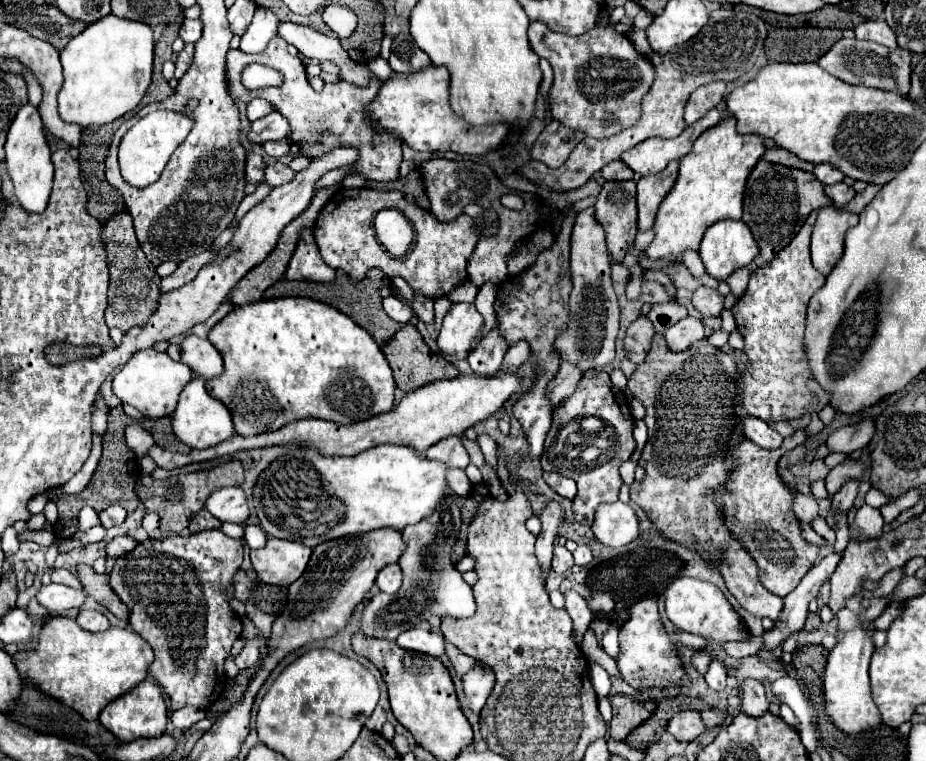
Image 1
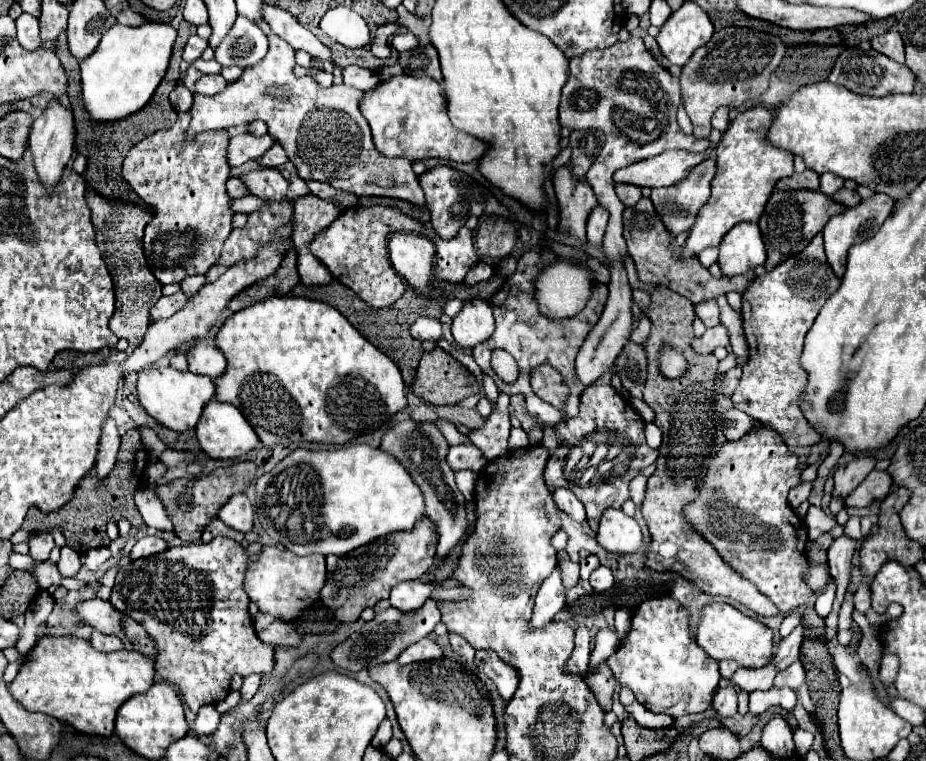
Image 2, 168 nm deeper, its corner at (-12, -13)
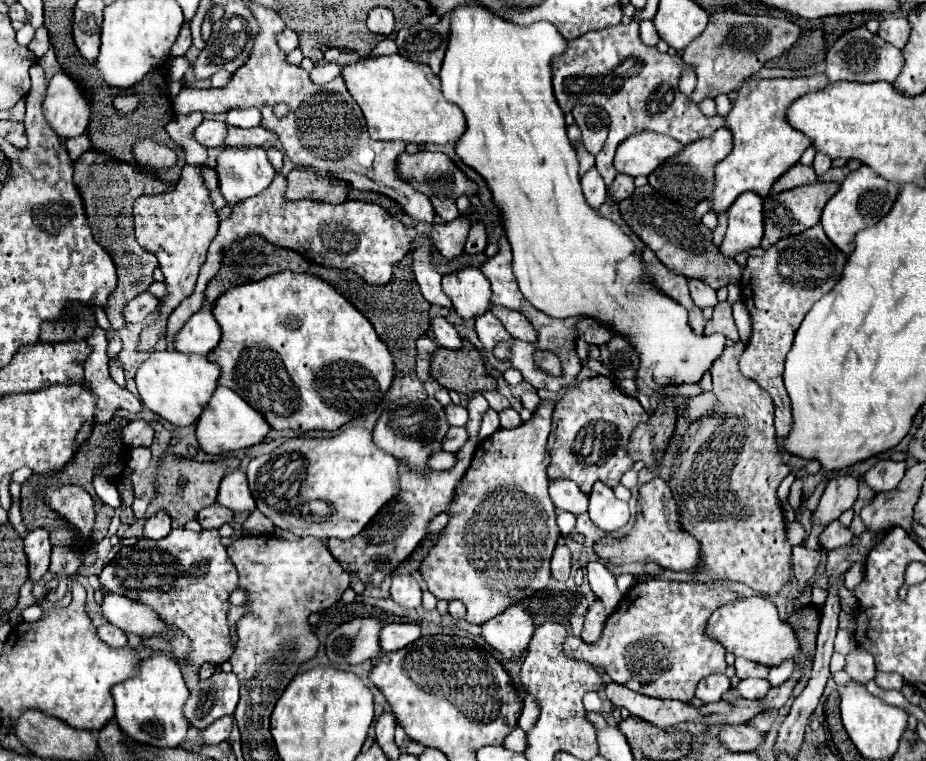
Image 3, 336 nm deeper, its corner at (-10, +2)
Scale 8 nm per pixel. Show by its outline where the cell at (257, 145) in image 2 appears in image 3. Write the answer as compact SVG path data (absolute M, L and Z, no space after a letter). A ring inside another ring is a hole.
M202 120L194 130L194 140L204 148L220 148L226 138L226 124L218 120Z

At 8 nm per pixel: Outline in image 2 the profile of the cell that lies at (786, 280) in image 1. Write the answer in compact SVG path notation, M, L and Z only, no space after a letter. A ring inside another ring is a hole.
M818 233L800 255L794 255L770 273L756 277L742 295L744 335L750 359L742 369L742 379L732 395L732 403L736 409L748 413L762 425L772 427L786 445L804 447L820 443L822 439L822 435L808 423L800 407L800 399L808 383L808 373L802 369L800 357L806 333L838 285L840 279L826 261L822 233Z

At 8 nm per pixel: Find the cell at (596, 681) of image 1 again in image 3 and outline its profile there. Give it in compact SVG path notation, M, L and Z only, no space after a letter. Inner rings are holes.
M590 562L586 566L586 574L588 574L588 582L592 592L604 602L606 612L614 612L614 608L618 606L622 592L616 586L616 576L610 574L610 570L602 564L602 562Z

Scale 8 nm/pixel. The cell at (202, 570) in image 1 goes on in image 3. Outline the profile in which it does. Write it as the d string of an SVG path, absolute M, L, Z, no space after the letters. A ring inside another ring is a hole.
M174 528L166 538L150 540L142 538L136 546L122 546L114 560L102 570L98 576L100 584L120 596L128 596L132 600L138 600L150 608L154 608L162 618L174 626L178 626L190 640L192 640L192 652L188 656L188 662L194 666L202 666L204 662L222 664L230 658L234 652L230 628L228 628L228 596L238 586L238 574L232 564L232 560L226 554L226 548L220 544L218 530L202 530L192 532L186 528Z

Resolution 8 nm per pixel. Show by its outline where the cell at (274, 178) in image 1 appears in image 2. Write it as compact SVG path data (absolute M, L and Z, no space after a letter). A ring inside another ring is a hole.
M262 169L240 175L244 185L252 195L268 199L268 201L284 201L288 193L288 181L280 175L278 169Z

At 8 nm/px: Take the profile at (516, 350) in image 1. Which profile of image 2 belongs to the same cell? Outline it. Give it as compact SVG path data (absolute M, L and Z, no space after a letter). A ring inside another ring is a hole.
M500 393L496 401L496 409L486 419L482 429L472 431L470 441L484 453L488 461L496 461L508 453L508 435L510 435L510 415L508 407L510 395Z

